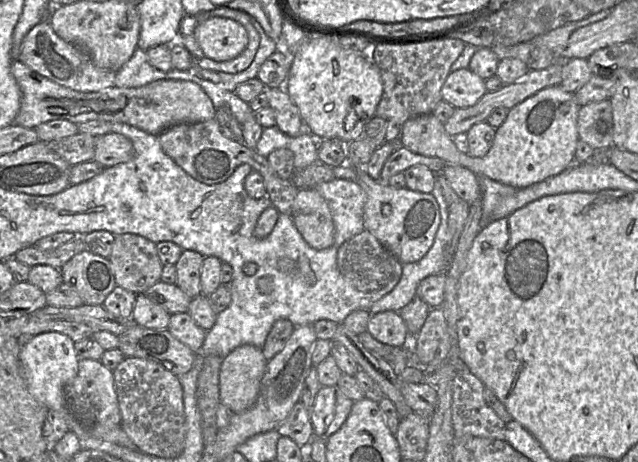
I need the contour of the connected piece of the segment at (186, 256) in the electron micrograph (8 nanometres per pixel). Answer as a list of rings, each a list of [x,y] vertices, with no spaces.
[[[183,250],[175,263],[176,285],[190,298],[201,294],[201,265],[204,256],[193,250]]]

